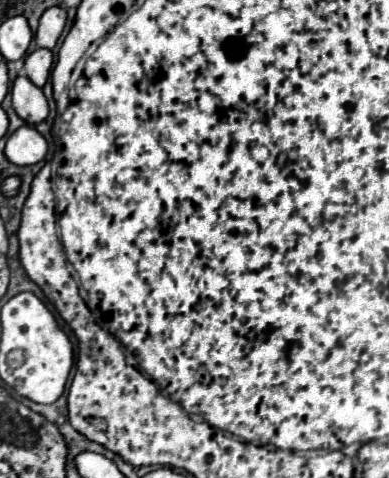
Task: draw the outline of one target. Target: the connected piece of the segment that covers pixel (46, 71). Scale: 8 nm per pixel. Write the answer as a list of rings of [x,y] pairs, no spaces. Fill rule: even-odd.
[[[37,48],[35,52],[31,52],[31,54],[25,58],[23,70],[25,70],[27,78],[29,78],[35,86],[43,88],[43,84],[47,82],[49,74],[51,74],[51,66],[53,66],[53,54],[51,54],[49,50],[45,50],[45,48]]]

